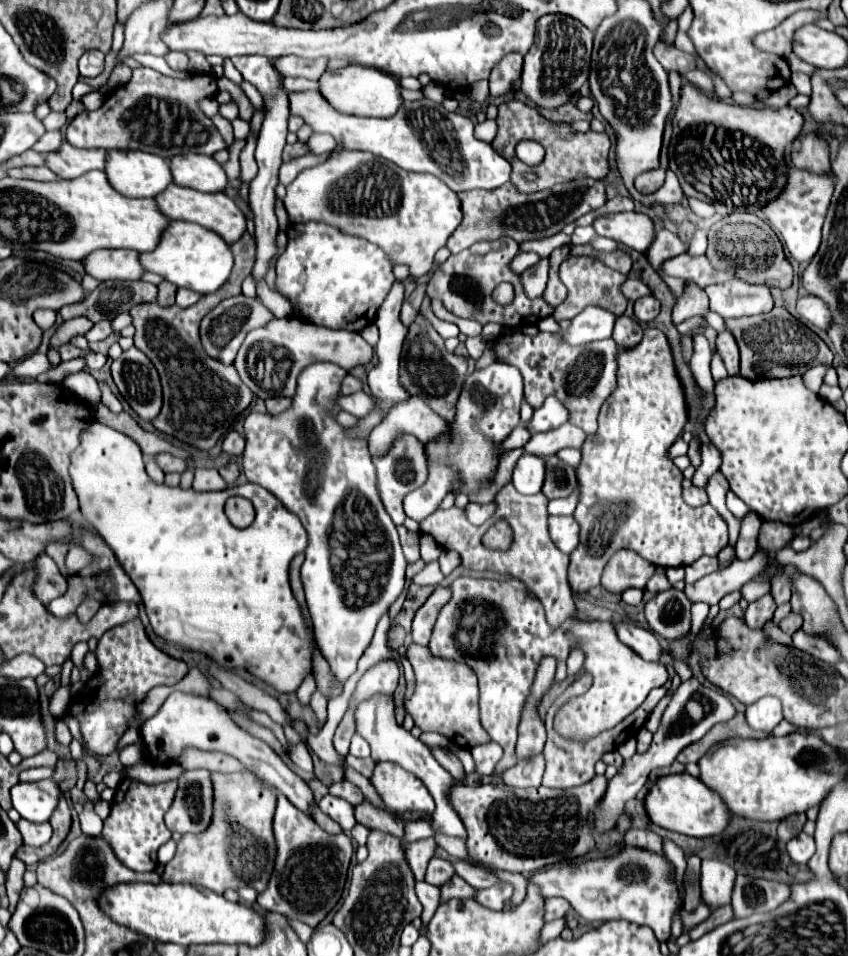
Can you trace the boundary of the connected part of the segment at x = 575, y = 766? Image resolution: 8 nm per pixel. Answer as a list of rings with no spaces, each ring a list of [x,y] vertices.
[[[580,672],[580,676],[552,702],[552,706],[548,708],[548,714],[546,714],[546,730],[548,730],[548,740],[546,740],[546,746],[544,746],[544,756],[546,756],[546,772],[544,772],[544,780],[542,784],[544,786],[550,786],[550,788],[572,788],[572,786],[580,786],[580,784],[586,784],[594,778],[594,764],[610,750],[616,750],[624,740],[632,738],[638,734],[638,730],[646,724],[650,712],[654,710],[654,706],[660,702],[660,698],[666,694],[666,688],[656,688],[648,694],[648,698],[642,702],[642,706],[630,714],[628,718],[624,718],[618,726],[614,726],[612,730],[606,730],[602,734],[598,734],[594,740],[586,742],[586,744],[580,744],[580,742],[566,742],[560,734],[556,734],[556,730],[552,728],[552,718],[554,714],[558,712],[558,708],[568,702],[570,698],[574,696],[580,696],[584,694],[584,690],[588,690],[588,686],[592,684],[592,674],[588,672]]]

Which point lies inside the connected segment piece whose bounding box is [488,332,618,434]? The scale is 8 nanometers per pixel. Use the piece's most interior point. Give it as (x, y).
(582, 377)

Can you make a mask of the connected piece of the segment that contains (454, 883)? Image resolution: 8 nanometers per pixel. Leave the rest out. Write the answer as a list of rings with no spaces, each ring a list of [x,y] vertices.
[[[454,876],[442,886],[442,902],[450,898],[472,898],[472,894],[476,894],[476,888],[468,886],[460,876]]]

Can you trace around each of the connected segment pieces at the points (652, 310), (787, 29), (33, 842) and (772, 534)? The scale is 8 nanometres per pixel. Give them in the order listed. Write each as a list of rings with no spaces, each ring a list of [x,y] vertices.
[[[644,296],[634,304],[634,314],[638,322],[650,322],[658,316],[658,312],[660,312],[660,302],[654,296]]]
[[[814,10],[796,12],[790,18],[786,18],[778,28],[758,34],[752,40],[752,44],[758,50],[776,54],[780,58],[788,58],[792,54],[792,34],[794,34],[794,30],[800,28],[802,24],[812,24],[816,18],[826,18],[826,14],[820,14],[820,12],[814,12]]]
[[[20,818],[18,830],[20,830],[22,838],[24,838],[24,844],[28,844],[28,846],[42,846],[52,838],[52,826],[48,822],[32,824],[32,822]]]
[[[762,520],[760,532],[758,532],[758,546],[768,552],[778,552],[780,548],[788,546],[792,540],[792,528],[782,522],[768,522]]]

